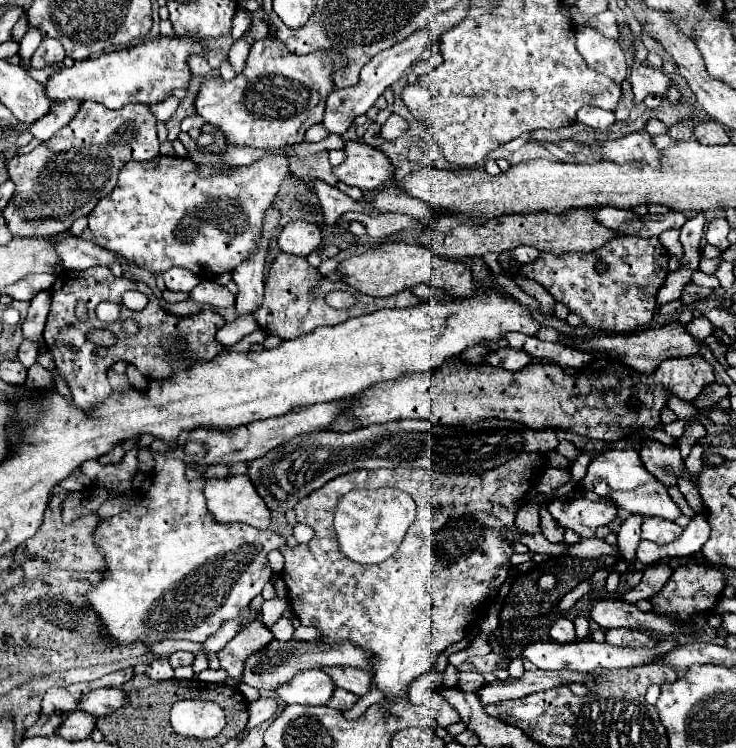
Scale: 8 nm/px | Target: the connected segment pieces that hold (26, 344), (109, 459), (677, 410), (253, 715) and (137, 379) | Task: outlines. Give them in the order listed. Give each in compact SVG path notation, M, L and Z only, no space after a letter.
M23 341L23 345L19 347L19 361L25 365L25 367L31 367L35 363L35 357L37 357L37 349L39 345L33 343L33 341Z
M121 443L121 445L115 445L109 453L105 453L105 457L101 457L101 459L99 459L99 463L103 463L103 465L119 463L119 461L123 459L123 455L125 455L125 447L123 447L123 443Z
M671 397L669 403L667 403L667 407L669 407L679 419L691 419L691 417L697 417L697 415L701 413L697 407L693 407L691 403L685 403L685 401L677 399L677 397Z
M261 697L253 703L249 703L249 723L247 727L257 727L263 721L271 719L277 711L277 699L273 697Z
M129 365L129 367L127 367L127 373L129 373L129 379L131 379L131 387L133 387L133 389L137 389L137 391L147 391L149 379L143 377L143 375L135 369L135 365Z

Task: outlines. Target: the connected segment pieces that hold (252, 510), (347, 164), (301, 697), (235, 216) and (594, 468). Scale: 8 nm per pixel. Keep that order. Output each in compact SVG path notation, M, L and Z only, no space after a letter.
M247 475L209 479L205 485L205 499L211 515L219 523L239 521L257 529L265 529L271 523L271 513Z
M347 141L345 151L347 159L335 167L339 181L361 191L373 191L393 175L393 163L383 151L359 141Z
M303 671L297 673L289 683L281 685L277 689L277 697L287 705L327 705L333 689L335 683L325 671Z
M267 155L257 163L239 167L237 173L211 177L201 177L195 171L195 163L181 157L155 157L153 161L141 163L129 161L129 165L121 169L113 193L101 199L89 213L89 229L97 245L117 251L153 275L161 275L171 267L185 267L197 277L215 279L223 273L231 273L253 255L261 239L263 215L289 173L289 159L285 155Z
M607 447L601 453L593 455L587 475L581 479L585 491L593 491L601 497L609 497L613 503L623 507L629 513L649 515L649 517L663 517L669 521L675 521L681 515L681 509L673 503L673 499L667 493L667 487L661 485L649 471L645 469L639 453L635 449L615 449Z

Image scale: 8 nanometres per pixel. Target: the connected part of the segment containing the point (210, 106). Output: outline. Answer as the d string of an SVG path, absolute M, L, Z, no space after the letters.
M267 35L253 43L243 73L231 81L221 77L203 79L195 97L195 109L205 123L219 129L229 145L275 149L303 143L305 131L323 121L325 99L335 89L331 73L346 64L345 55L331 49L299 57L285 49L281 41Z

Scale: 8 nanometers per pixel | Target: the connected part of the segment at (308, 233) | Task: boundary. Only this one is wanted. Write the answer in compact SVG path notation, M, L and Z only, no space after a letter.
M291 221L279 233L277 247L283 253L307 257L311 251L319 247L321 239L323 239L323 233L319 225L313 225L309 221Z

